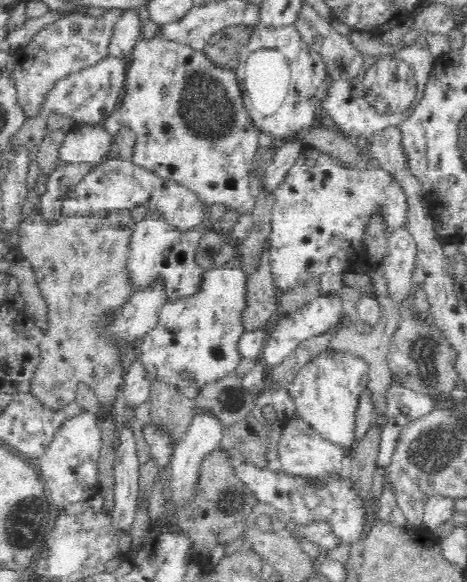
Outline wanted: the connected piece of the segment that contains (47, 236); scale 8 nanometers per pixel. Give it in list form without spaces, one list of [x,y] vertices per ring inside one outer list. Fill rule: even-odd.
[[[31,211],[19,224],[20,243],[16,257],[20,260],[26,256],[32,262],[36,282],[48,305],[45,341],[39,346],[41,358],[30,379],[29,393],[52,411],[74,403],[76,388],[80,382],[93,388],[103,410],[108,409],[121,393],[125,373],[121,365],[120,348],[107,341],[101,333],[97,334],[97,326],[105,320],[105,312],[122,306],[135,293],[131,289],[129,273],[125,267],[126,246],[134,224],[136,223],[132,220],[130,211],[109,212],[93,217],[63,215],[50,225],[41,217],[40,211]]]

